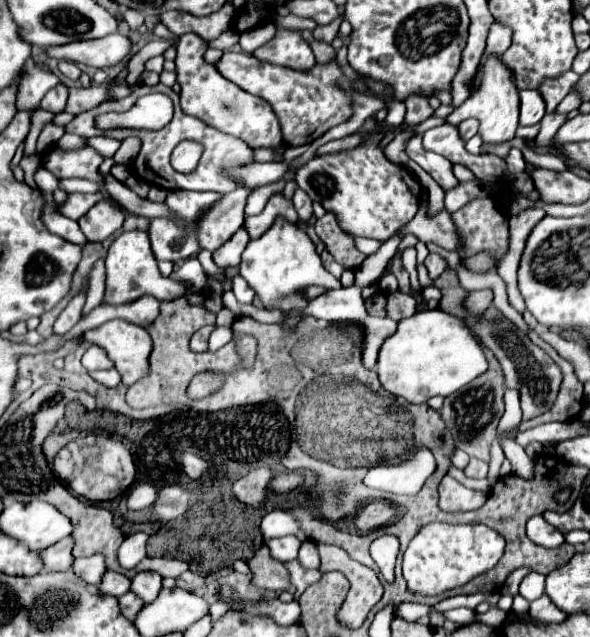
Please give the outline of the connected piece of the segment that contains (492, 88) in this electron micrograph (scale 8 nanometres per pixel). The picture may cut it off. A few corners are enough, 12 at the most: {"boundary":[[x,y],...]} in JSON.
{"boundary":[[490,56],[481,86],[451,116],[479,120],[483,142],[515,136],[519,90],[501,57]]}

